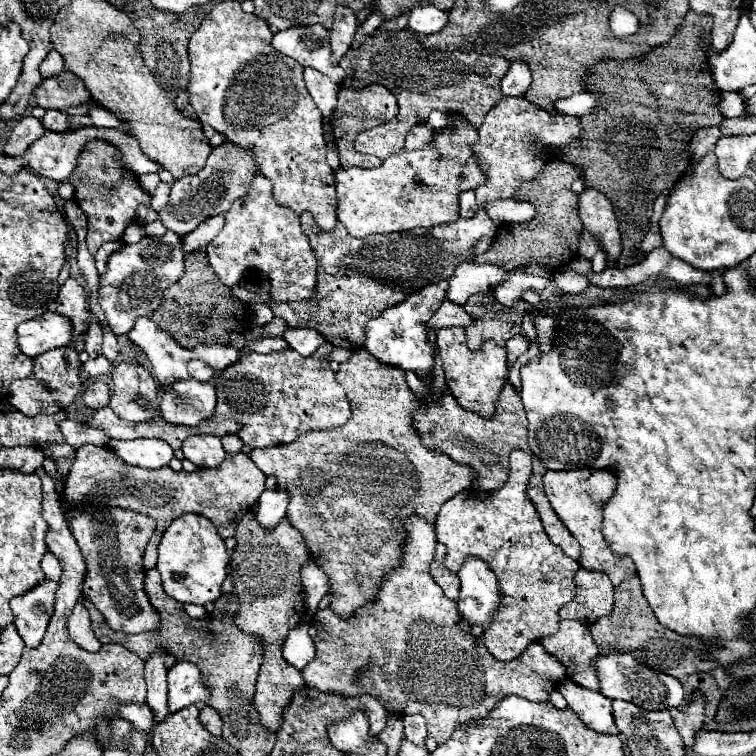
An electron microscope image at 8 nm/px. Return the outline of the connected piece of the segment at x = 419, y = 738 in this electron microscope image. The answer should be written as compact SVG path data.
M408 715L408 717L404 717L404 735L406 735L406 739L412 741L414 745L426 747L428 731L426 731L424 717L420 717L420 715Z

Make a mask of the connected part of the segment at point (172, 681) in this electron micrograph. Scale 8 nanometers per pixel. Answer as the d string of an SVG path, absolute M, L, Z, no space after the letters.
M176 661L168 671L168 709L180 711L188 705L204 705L208 701L208 687L198 665L188 661Z

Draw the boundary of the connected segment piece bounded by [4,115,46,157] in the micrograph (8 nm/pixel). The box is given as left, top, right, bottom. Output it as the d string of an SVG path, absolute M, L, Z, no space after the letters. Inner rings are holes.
M26 115L26 117L18 119L16 127L12 129L12 135L10 135L8 143L4 145L4 155L10 155L10 157L22 155L44 133L46 133L46 129L40 125L40 119L36 119L32 115Z

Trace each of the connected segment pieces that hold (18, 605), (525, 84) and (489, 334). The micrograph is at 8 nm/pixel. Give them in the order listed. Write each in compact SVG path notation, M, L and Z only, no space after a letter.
M48 551L42 559L42 571L45 573L44 581L26 595L20 595L10 600L10 607L14 613L14 625L18 629L26 647L38 647L46 625L50 621L54 609L55 594L62 567L56 557Z
M512 63L510 71L502 77L502 95L512 95L512 97L522 97L530 89L532 77L530 69L524 63Z
M486 291L472 295L464 307L476 321L466 329L466 343L472 351L478 351L484 341L496 341L496 345L504 347L508 339L522 333L522 319L526 315L524 301L504 307L494 299L492 291Z

